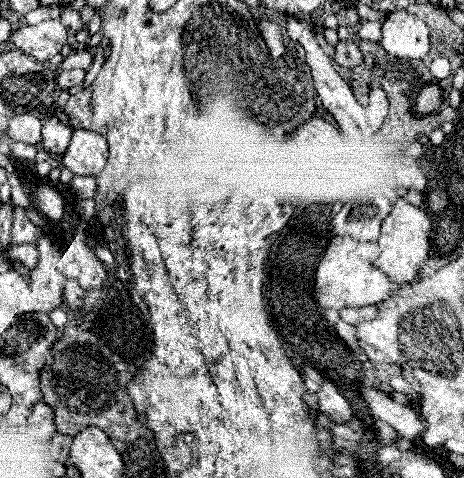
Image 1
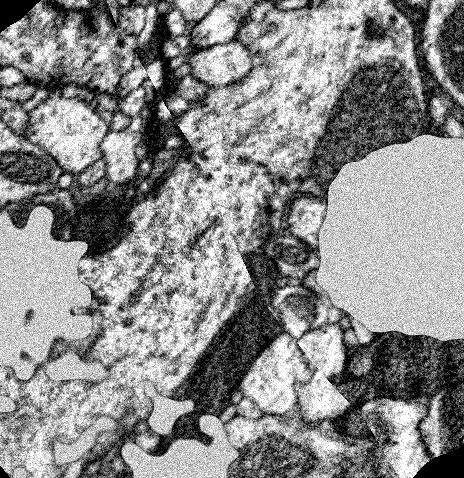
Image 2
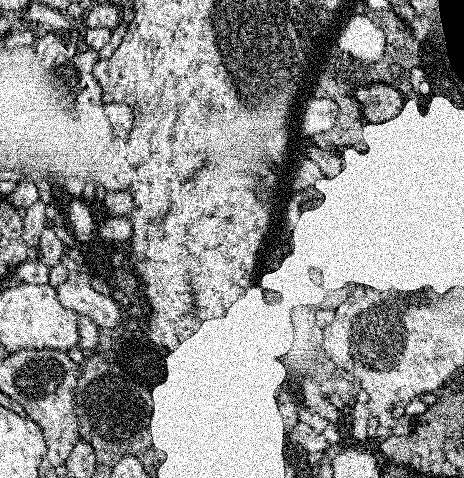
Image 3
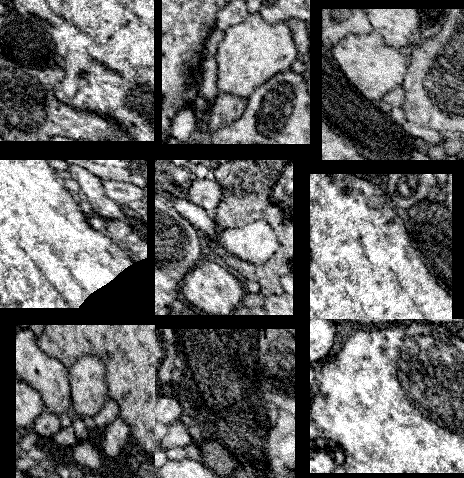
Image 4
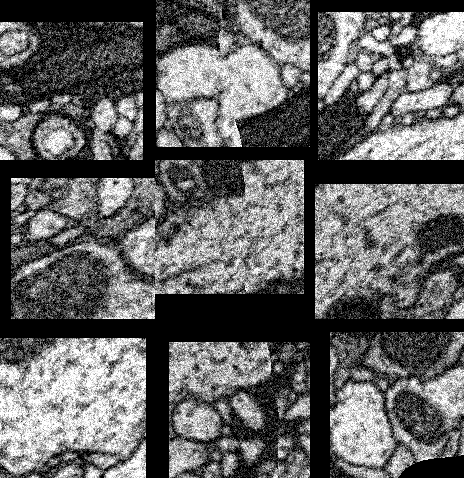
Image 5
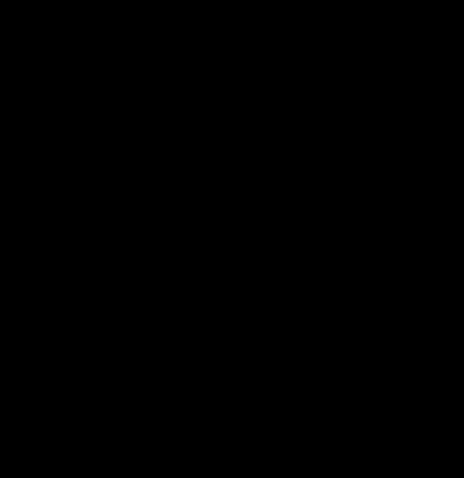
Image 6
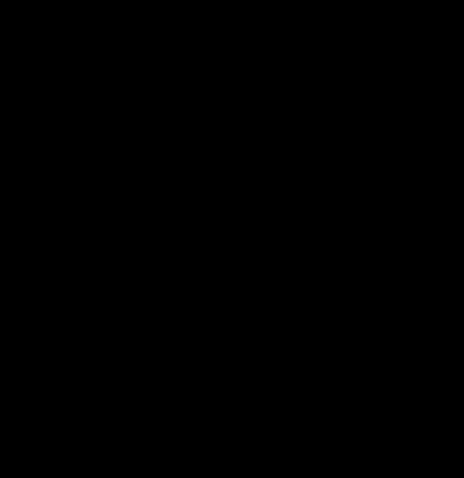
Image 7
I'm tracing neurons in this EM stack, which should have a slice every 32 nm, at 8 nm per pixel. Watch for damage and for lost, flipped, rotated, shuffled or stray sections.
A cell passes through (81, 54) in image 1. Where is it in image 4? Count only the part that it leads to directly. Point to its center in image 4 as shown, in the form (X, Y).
(316, 466)

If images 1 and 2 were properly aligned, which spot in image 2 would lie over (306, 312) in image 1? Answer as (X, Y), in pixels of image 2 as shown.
(228, 380)

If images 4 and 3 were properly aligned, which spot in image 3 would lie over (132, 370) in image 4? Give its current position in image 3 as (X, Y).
(149, 151)

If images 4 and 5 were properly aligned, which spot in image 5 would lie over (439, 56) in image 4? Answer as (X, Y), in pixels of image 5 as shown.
(258, 11)

